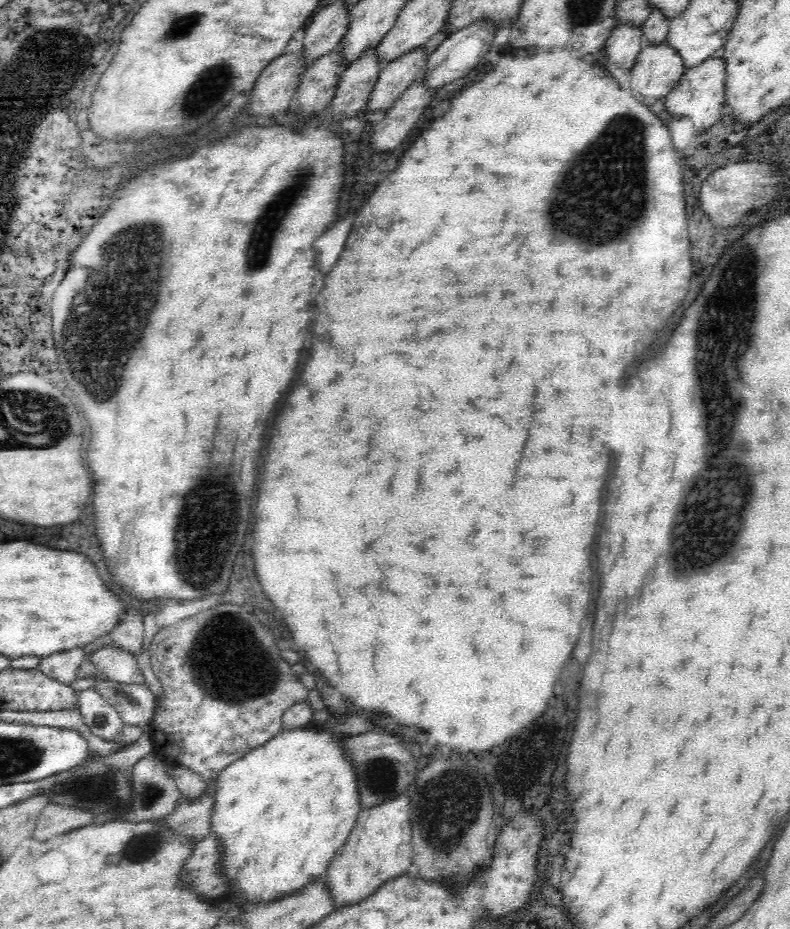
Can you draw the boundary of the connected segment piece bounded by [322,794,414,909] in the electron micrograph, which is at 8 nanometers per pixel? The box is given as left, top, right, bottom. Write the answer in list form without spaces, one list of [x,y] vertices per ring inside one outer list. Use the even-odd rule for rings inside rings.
[[[402,794],[400,798],[392,796],[390,800],[392,802],[386,801],[382,806],[370,806],[359,812],[352,832],[322,876],[336,909],[364,900],[386,880],[406,874],[413,863],[410,800]]]

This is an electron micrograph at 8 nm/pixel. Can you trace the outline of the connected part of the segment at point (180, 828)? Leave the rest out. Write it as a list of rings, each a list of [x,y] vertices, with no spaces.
[[[203,793],[196,798],[184,798],[163,818],[163,823],[178,834],[185,834],[200,842],[211,832],[212,795]]]

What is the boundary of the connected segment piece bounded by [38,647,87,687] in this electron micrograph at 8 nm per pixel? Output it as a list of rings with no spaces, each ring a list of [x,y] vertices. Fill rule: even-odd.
[[[78,647],[63,653],[54,653],[48,657],[42,657],[38,668],[56,681],[72,687],[78,679],[80,664],[86,660],[87,654],[82,647]]]

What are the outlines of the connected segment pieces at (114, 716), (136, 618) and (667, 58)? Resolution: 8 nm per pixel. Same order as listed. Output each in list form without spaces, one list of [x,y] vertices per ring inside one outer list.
[[[94,688],[77,692],[77,707],[92,734],[107,740],[116,740],[123,722],[116,709],[104,700]]]
[[[125,614],[118,626],[110,632],[109,640],[115,647],[137,655],[144,647],[144,616]]]
[[[668,42],[652,45],[643,45],[643,49],[638,53],[636,64],[631,68],[632,90],[638,92],[644,98],[667,97],[667,94],[677,85],[680,77],[686,72],[684,61],[675,50],[668,46]]]

